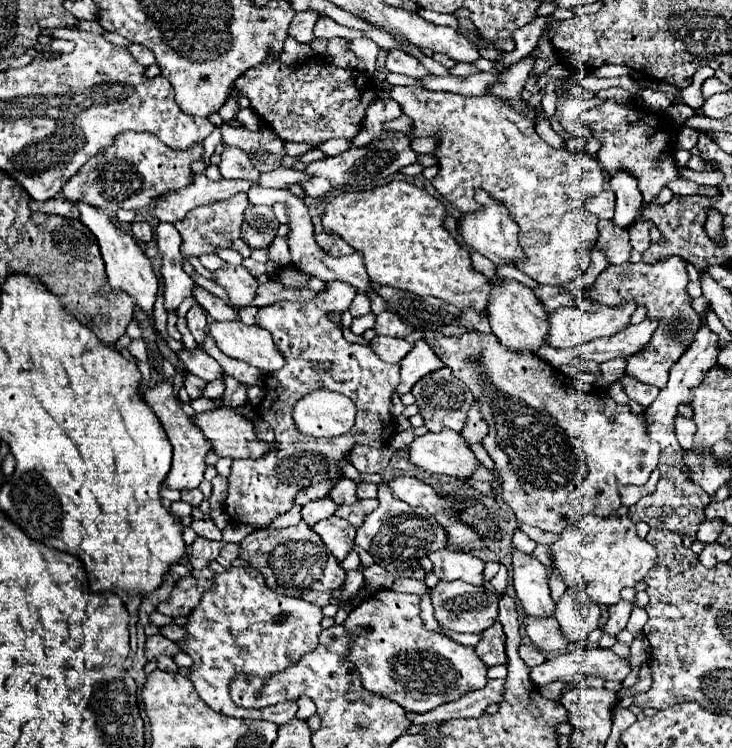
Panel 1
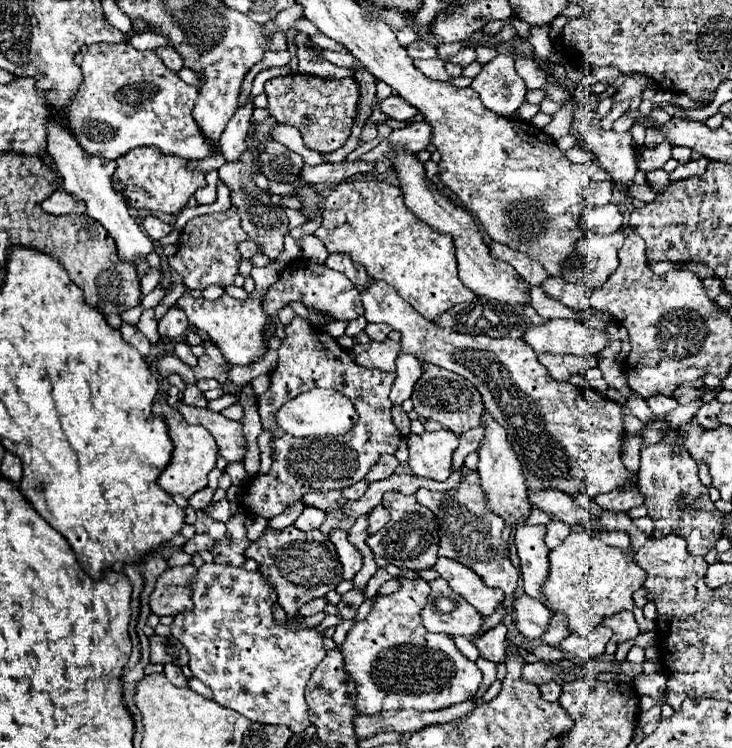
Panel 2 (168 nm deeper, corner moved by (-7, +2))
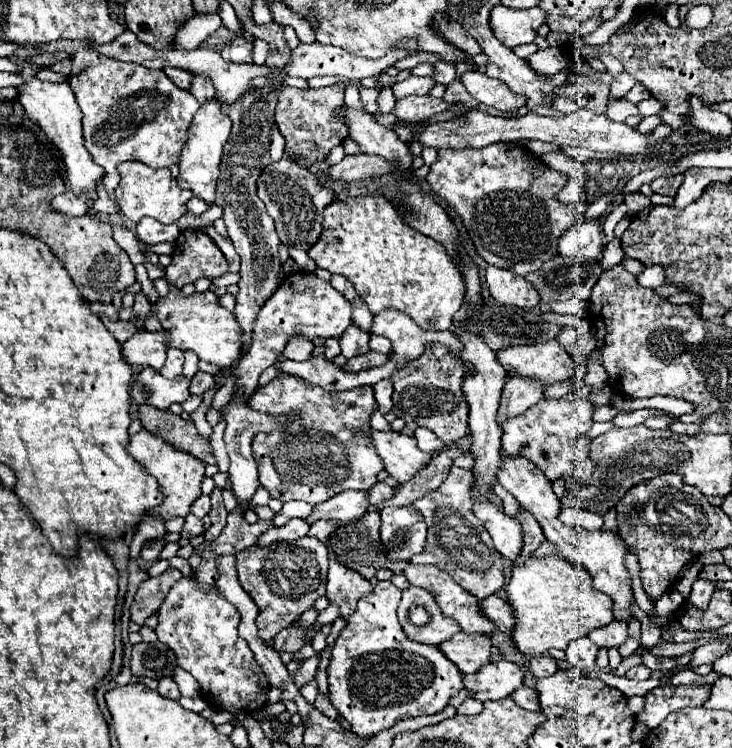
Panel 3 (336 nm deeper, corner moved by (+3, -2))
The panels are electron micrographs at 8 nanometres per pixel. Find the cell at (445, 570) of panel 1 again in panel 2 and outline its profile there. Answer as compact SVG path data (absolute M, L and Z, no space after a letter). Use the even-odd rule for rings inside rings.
M439 557L437 563L433 565L435 571L439 571L439 575L449 583L449 587L465 597L473 607L477 607L477 611L483 617L489 617L499 603L503 601L503 591L495 591L495 587L487 587L477 575L475 571L471 571L469 567L461 565L459 561L447 559L447 557Z

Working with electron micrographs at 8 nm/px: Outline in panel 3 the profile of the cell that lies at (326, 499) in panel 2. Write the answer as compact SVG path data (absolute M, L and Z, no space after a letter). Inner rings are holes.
M287 501L283 503L283 509L273 517L273 525L277 527L283 527L287 521L295 519L295 517L307 517L307 513L313 511L313 505L309 503L303 503L303 501Z

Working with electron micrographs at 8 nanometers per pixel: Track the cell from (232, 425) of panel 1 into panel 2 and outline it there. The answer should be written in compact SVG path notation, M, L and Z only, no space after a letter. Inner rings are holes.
M177 403L177 409L181 411L187 423L203 425L215 437L219 455L223 459L227 459L229 463L243 461L247 453L247 439L243 435L243 425L239 421L231 421L225 415L209 411L209 409L189 407L185 403Z

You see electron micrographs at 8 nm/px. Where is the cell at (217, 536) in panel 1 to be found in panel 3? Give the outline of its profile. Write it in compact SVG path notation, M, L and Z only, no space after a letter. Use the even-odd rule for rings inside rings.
M191 513L185 517L185 525L183 525L183 529L181 529L181 537L185 537L185 539L191 539L191 537L197 537L197 535L201 535L203 533L203 521L201 519L197 519L197 517L193 517Z

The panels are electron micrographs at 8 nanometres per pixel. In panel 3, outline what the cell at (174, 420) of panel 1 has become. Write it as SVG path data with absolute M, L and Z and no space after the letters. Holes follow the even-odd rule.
M145 429L131 437L127 451L129 451L129 455L133 455L133 459L137 459L157 479L159 491L165 495L163 503L157 509L153 507L149 511L149 515L163 519L163 521L167 521L171 517L185 517L189 513L191 505L195 503L195 499L201 495L201 481L203 481L205 465L199 459L195 459L193 455L173 449L167 441L163 441L161 437L153 435Z

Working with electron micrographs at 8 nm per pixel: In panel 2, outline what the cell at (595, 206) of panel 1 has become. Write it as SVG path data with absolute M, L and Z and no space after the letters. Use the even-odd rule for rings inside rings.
M607 203L603 207L595 207L595 209L589 209L583 213L583 219L581 219L581 225L585 229L591 229L593 233L599 233L599 235L611 235L613 231L617 231L623 221L621 221L621 213L619 213L619 207L615 203Z

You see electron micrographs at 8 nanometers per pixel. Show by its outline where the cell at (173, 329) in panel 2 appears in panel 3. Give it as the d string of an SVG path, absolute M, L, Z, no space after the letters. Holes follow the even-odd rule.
M137 331L129 341L121 345L121 355L129 365L153 367L157 371L165 363L165 353L167 353L167 331L161 333Z

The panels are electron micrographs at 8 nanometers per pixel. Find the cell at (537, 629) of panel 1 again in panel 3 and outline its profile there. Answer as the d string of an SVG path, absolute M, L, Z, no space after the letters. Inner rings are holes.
M489 595L487 599L479 601L479 611L483 613L483 617L489 617L489 621L493 621L497 625L497 629L501 629L503 633L511 633L513 629L513 613L509 611L509 605L505 599L497 597L497 595Z

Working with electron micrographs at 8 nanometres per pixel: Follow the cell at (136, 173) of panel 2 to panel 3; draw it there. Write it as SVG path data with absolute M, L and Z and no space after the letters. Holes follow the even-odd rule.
M129 161L119 165L119 173L121 173L121 181L115 187L115 201L119 211L133 225L143 217L153 217L161 223L175 223L181 215L187 213L187 201L193 197L193 193L179 189L169 169L151 169L139 161Z

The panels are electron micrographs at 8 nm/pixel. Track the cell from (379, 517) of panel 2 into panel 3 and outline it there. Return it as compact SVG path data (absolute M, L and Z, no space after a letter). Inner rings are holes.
M369 511L365 513L357 523L353 525L341 525L333 531L333 555L339 563L343 563L345 567L357 571L359 575L363 575L365 579L375 577L375 573L379 569L389 569L391 573L403 573L403 569L407 567L409 561L391 561L385 553L385 547L381 547L381 537L379 537L379 527L381 527L381 517L377 511Z

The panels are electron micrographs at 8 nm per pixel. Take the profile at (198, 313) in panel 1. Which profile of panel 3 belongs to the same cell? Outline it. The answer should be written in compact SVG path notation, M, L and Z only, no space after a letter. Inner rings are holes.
M143 369L133 381L131 399L137 405L169 409L173 403L183 403L189 399L189 379L177 377L173 381L161 377L155 369Z

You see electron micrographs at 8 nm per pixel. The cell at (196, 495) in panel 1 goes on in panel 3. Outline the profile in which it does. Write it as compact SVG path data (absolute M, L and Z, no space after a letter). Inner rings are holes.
M201 495L201 497L193 503L193 507L191 507L191 513L193 513L195 517L199 517L199 519L203 519L209 511L211 511L211 501L209 501L207 495Z

